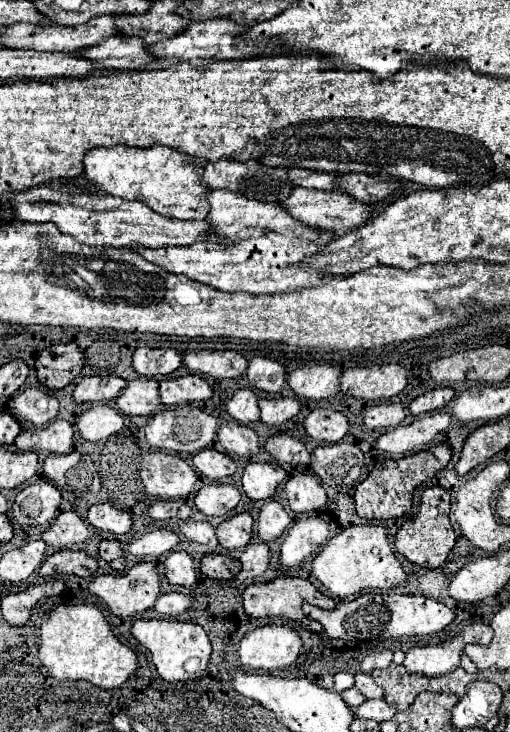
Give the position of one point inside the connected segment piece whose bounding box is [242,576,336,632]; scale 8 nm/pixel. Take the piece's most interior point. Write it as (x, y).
(283, 597)

